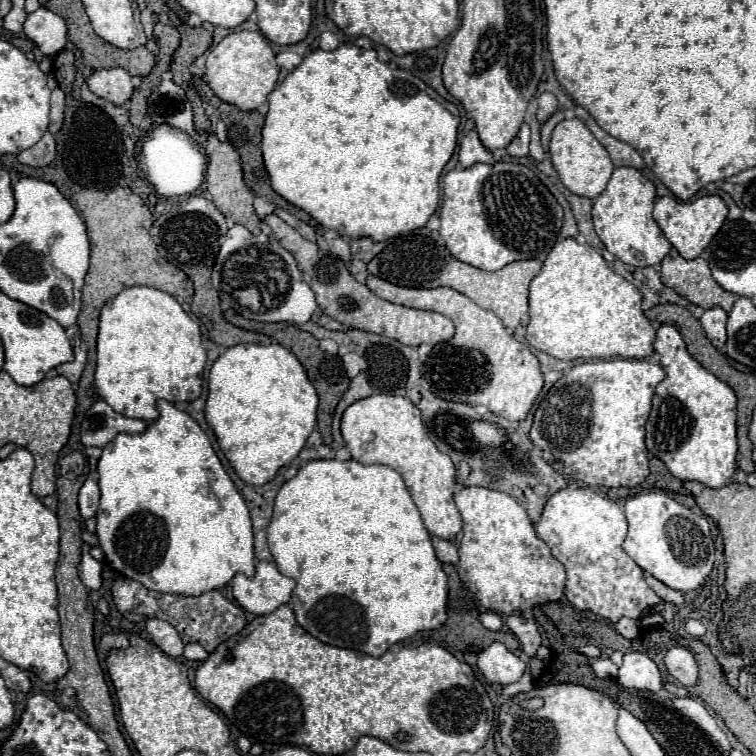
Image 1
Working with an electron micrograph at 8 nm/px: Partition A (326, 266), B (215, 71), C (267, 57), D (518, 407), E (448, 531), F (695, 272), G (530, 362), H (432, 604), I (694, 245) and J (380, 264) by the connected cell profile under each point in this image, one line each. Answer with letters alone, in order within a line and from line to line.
A
B C
D G
E
F
H
I
J

